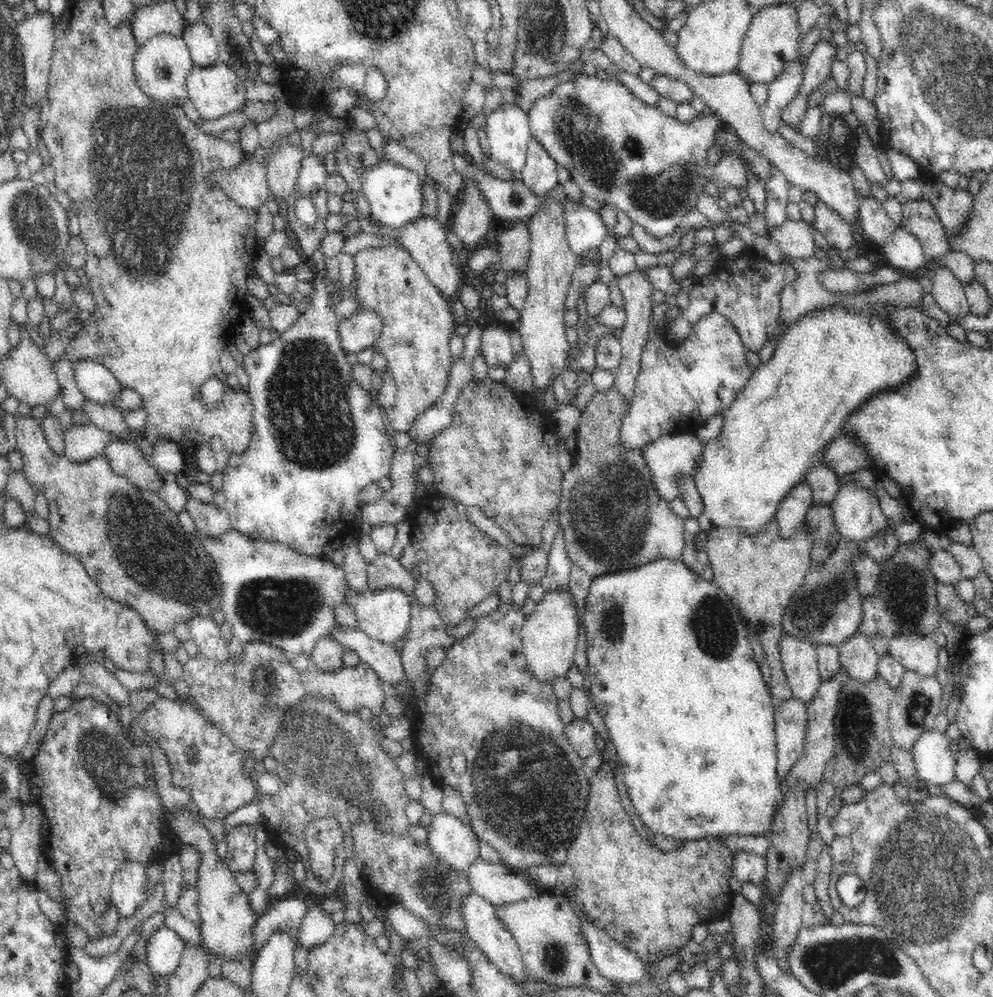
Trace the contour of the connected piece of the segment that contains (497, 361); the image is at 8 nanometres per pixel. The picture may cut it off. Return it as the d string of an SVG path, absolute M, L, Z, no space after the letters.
M489 326L481 336L481 353L490 367L509 367L514 360L510 345L510 327Z

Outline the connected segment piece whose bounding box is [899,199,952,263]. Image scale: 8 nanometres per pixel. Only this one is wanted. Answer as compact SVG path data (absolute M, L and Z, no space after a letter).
M923 199L905 201L901 207L903 215L899 226L911 232L920 241L928 263L933 263L952 251L947 231L930 202Z

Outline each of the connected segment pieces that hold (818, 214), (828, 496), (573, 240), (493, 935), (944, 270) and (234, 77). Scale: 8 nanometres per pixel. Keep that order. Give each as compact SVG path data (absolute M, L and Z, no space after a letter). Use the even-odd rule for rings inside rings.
M822 200L814 204L815 228L827 240L832 250L839 252L852 247L852 227L840 219L834 209Z
M821 456L804 481L811 486L813 504L831 503L841 487L840 475Z
M568 198L561 201L561 209L565 235L574 254L580 257L588 251L598 251L598 247L608 240L609 225L601 211L593 211Z
M470 892L463 897L460 913L464 922L464 932L475 948L492 961L500 972L510 978L526 980L527 972L524 970L519 947L512 937L512 932L506 928L504 922L498 919L494 904L486 901L482 896Z
M945 264L934 270L931 280L931 294L938 306L951 316L956 324L963 322L965 316L970 313L963 282L954 276L953 270Z
M223 63L208 68L195 67L187 76L189 98L203 120L218 120L240 111L247 100L247 88L236 72Z

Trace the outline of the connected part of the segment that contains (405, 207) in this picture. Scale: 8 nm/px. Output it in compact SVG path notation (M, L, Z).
M380 160L377 166L362 168L360 178L360 192L370 203L371 215L376 218L378 224L383 227L401 228L408 222L416 220L422 214L423 191L422 179L416 171L407 169L396 163Z

